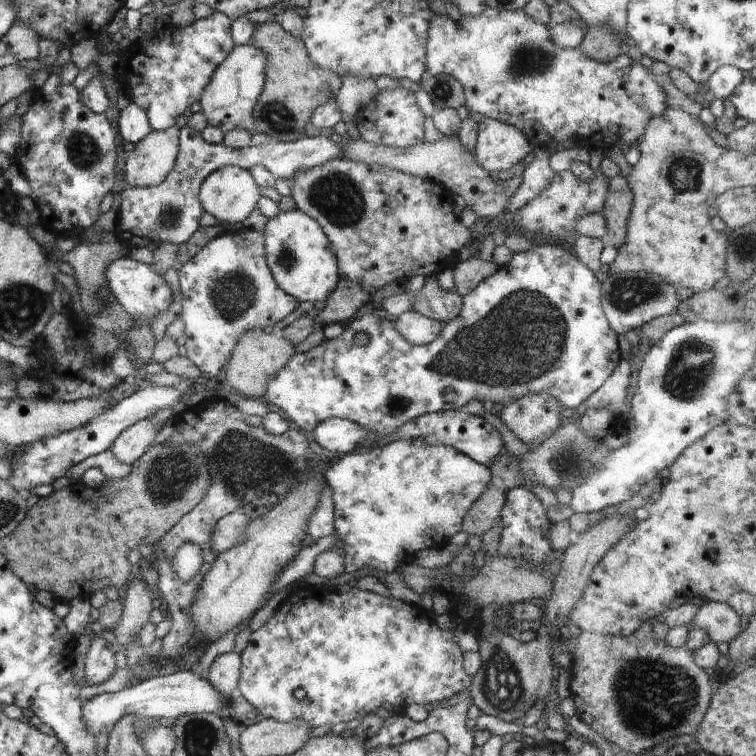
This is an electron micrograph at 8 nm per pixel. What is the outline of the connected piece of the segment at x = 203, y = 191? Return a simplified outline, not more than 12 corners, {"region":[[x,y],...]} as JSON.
{"region":[[234,165],[209,174],[202,208],[221,224],[246,220],[259,186]]}

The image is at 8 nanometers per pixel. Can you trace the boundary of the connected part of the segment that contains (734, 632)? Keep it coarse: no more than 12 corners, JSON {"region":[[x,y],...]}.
{"region":[[703,601],[692,620],[713,643],[730,644],[742,619],[730,605]]}

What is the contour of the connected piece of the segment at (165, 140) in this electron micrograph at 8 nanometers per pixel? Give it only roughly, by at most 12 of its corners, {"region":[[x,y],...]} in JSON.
{"region":[[179,127],[126,152],[121,182],[155,187],[174,168]]}

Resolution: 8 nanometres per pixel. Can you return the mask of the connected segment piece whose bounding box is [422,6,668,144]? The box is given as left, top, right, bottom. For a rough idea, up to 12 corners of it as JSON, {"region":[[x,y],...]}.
{"region":[[523,9],[434,13],[426,72],[552,140],[638,142],[666,94]]}

